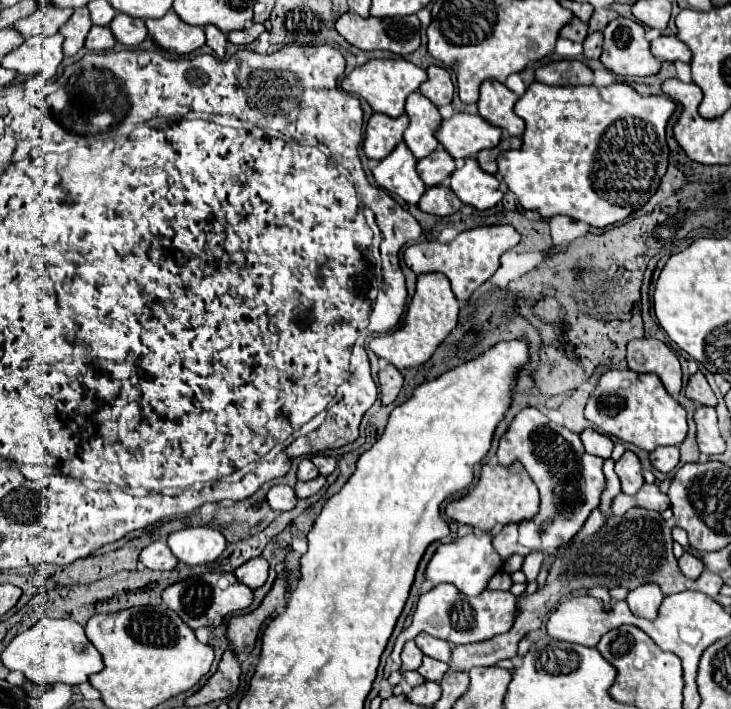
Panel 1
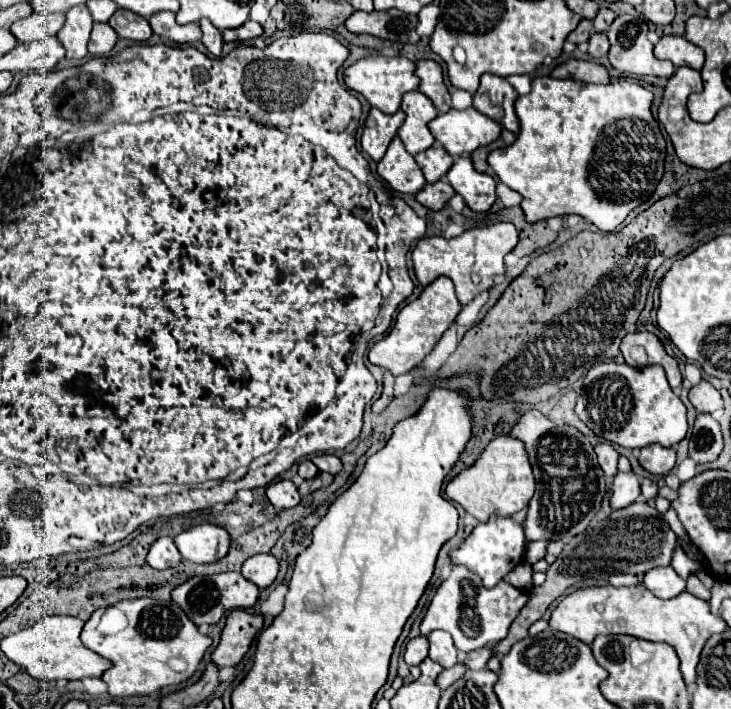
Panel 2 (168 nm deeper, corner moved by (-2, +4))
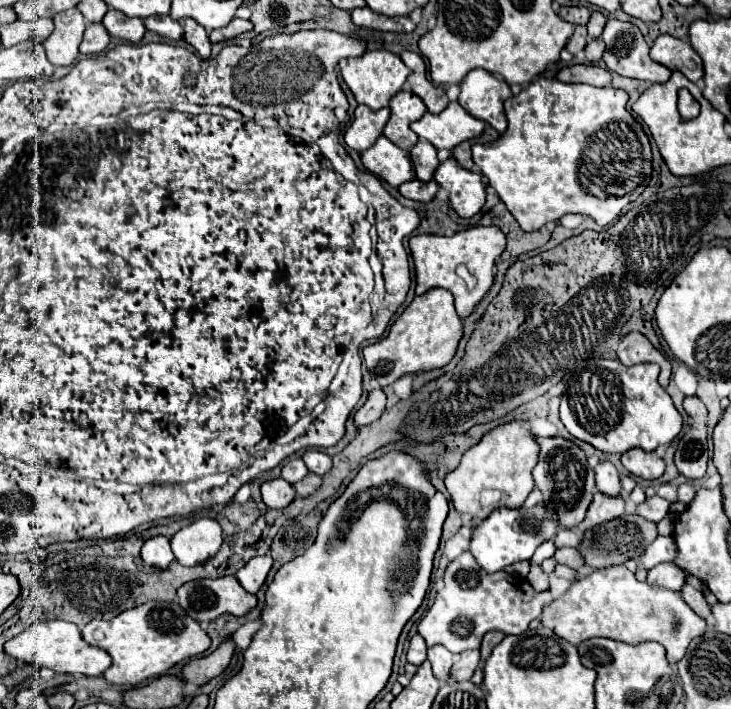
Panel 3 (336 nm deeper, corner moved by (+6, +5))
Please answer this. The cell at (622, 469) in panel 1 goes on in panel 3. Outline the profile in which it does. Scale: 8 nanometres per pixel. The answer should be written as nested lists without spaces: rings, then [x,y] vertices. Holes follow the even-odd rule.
[[[595,493],[593,501],[587,509],[587,517],[581,521],[581,525],[577,525],[577,529],[581,533],[605,523],[605,521],[613,521],[617,517],[625,515],[625,501],[623,497],[605,497],[603,493]]]

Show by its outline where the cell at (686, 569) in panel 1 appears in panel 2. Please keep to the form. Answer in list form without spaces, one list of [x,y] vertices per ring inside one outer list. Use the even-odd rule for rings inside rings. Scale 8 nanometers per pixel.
[[[691,574],[689,578],[687,578],[687,592],[691,592],[691,594],[695,594],[697,598],[703,598],[703,600],[709,600],[709,590],[703,586],[703,582],[699,580],[699,576],[697,574]]]

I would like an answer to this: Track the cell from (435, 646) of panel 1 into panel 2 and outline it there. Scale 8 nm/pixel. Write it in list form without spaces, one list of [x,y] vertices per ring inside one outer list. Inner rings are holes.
[[[433,630],[429,636],[431,648],[429,648],[429,658],[439,662],[443,668],[451,668],[457,664],[457,648],[451,640],[451,634],[445,634],[441,630]]]

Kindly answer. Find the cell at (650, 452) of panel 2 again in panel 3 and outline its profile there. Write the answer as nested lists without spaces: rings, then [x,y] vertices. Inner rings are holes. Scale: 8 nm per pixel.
[[[629,449],[627,453],[621,455],[621,463],[631,475],[645,481],[655,481],[665,471],[665,465],[655,451],[647,453],[643,449]]]

